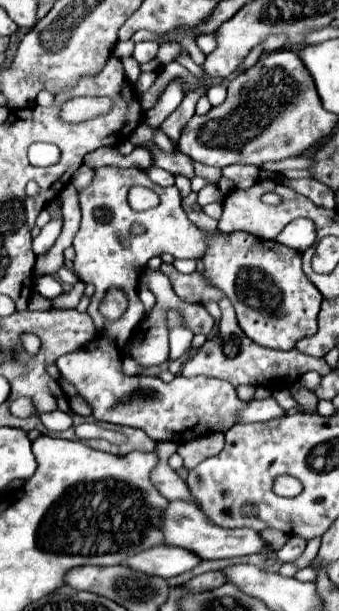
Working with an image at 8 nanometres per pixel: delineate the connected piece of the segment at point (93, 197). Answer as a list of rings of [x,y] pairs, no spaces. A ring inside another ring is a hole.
[[[115,167],[95,169],[95,179],[91,181],[89,187],[85,187],[79,193],[79,205],[81,205],[83,219],[81,219],[81,229],[73,239],[73,247],[77,253],[73,265],[75,265],[77,277],[83,283],[95,285],[95,293],[87,309],[87,313],[91,315],[95,323],[95,329],[103,333],[105,337],[109,337],[121,349],[131,337],[131,331],[135,329],[135,325],[145,315],[143,303],[137,297],[137,283],[139,283],[141,273],[145,271],[147,261],[163,253],[171,253],[175,259],[201,259],[207,247],[205,233],[187,219],[181,207],[181,195],[175,187],[155,185],[153,181],[149,181],[145,171],[133,169],[133,167],[131,169],[115,169]],[[131,185],[145,185],[153,189],[159,195],[161,203],[149,211],[141,211],[141,213],[133,211],[127,203],[127,191]],[[135,223],[143,227],[141,235],[131,235],[131,227]],[[109,287],[121,287],[129,297],[129,307],[125,315],[115,323],[109,323],[99,315],[99,303]]]

